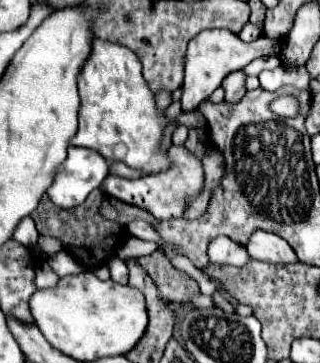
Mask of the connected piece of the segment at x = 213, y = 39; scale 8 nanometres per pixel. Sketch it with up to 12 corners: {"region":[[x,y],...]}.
{"region":[[227,29],[189,41],[181,107],[193,111],[221,81],[257,57],[277,39],[245,43]]}

